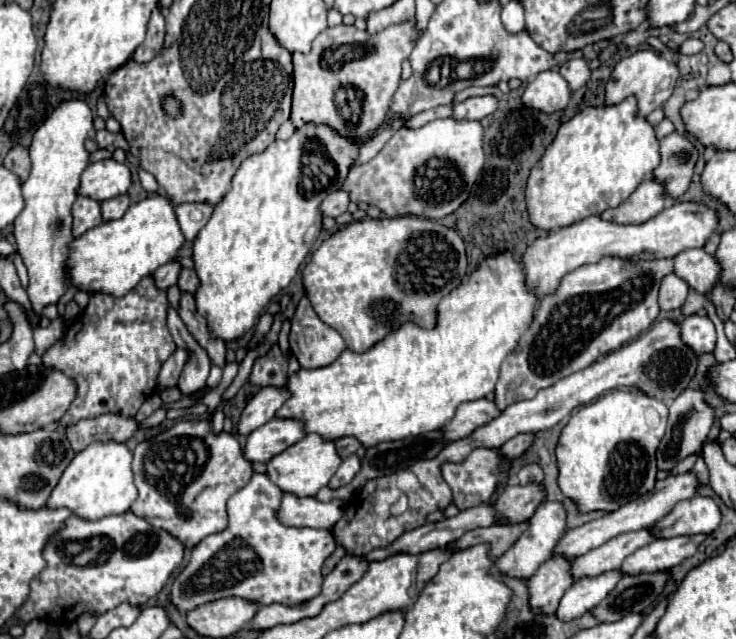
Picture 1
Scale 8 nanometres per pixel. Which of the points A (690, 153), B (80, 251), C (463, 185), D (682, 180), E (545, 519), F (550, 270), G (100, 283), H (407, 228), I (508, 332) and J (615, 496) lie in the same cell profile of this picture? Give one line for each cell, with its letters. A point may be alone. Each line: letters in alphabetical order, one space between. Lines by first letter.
A D
B G
C
E
F
H
I
J

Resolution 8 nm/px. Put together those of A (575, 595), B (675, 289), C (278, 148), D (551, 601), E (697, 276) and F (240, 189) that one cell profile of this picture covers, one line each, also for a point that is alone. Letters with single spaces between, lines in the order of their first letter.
A
B
C F
D
E

